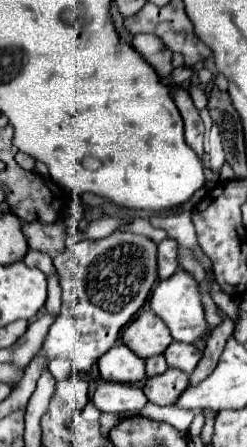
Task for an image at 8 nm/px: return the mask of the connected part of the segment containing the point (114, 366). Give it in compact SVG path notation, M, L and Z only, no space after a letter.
M123 343L113 345L113 349L101 355L97 361L97 367L105 381L137 383L145 377L145 361L133 355Z

